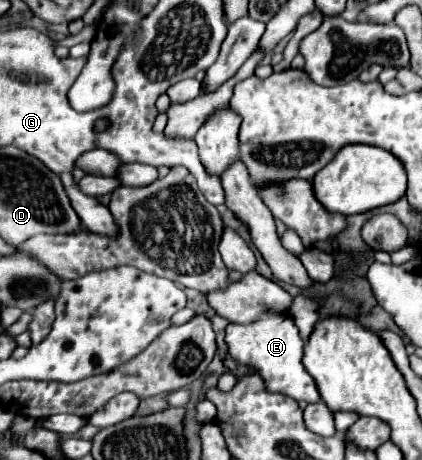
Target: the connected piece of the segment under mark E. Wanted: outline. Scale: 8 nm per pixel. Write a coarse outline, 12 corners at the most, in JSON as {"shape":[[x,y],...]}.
{"shape":[[290,312],[228,324],[230,356],[266,388],[320,402]]}

